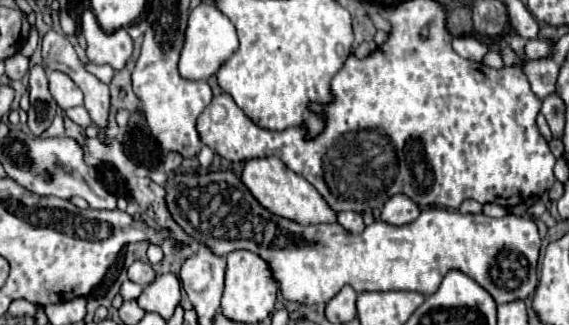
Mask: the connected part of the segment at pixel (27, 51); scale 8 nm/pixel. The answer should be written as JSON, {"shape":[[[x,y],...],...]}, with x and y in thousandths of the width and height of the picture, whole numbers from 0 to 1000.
{"shape":[[[56,77],[51,114],[47,117],[44,132],[40,132],[39,148],[35,151],[35,163],[44,175],[53,178],[62,160],[67,142],[67,129],[69,114],[65,86],[62,77]]]}

